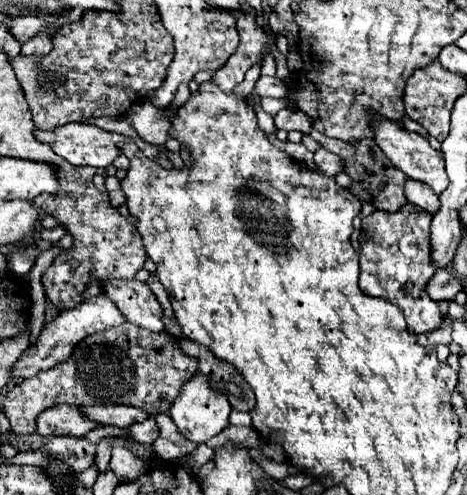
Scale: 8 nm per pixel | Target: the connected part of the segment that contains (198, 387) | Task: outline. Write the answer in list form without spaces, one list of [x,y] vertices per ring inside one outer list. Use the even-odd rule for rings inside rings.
[[[194,374],[180,390],[180,394],[176,396],[176,400],[172,402],[172,408],[170,408],[170,416],[174,420],[174,424],[178,426],[178,430],[188,436],[188,434],[194,434],[194,442],[196,444],[202,444],[206,440],[210,440],[212,436],[220,434],[230,422],[228,422],[228,416],[232,412],[232,406],[228,402],[228,398],[216,390],[210,388],[210,382],[208,382],[208,376],[204,374]]]

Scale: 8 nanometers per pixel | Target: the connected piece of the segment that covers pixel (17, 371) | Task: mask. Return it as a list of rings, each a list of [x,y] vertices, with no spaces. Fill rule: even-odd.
[[[98,294],[90,300],[84,300],[80,306],[72,308],[72,310],[66,310],[66,312],[60,312],[56,316],[54,322],[46,324],[38,342],[34,346],[30,346],[22,356],[20,360],[14,364],[12,368],[12,376],[14,378],[32,378],[34,374],[38,374],[40,370],[50,370],[54,368],[56,364],[68,360],[68,354],[72,354],[72,348],[84,340],[88,334],[94,334],[94,332],[100,332],[100,330],[106,330],[106,328],[112,328],[112,326],[118,326],[124,322],[124,316],[120,314],[120,310],[116,308],[116,304],[106,296],[106,294]]]

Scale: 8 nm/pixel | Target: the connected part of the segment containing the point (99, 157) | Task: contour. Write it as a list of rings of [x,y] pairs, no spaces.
[[[70,122],[68,126],[60,126],[56,130],[34,130],[34,136],[36,136],[36,140],[52,146],[52,150],[58,156],[62,156],[64,160],[68,160],[70,164],[74,164],[74,166],[94,166],[94,168],[110,166],[120,154],[118,142],[128,140],[122,134],[106,132],[106,130],[98,128],[98,126],[82,124],[82,122]]]

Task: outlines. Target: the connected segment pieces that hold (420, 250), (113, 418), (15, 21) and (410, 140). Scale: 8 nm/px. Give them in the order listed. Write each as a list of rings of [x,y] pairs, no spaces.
[[[404,206],[398,212],[382,214],[382,220],[374,220],[374,214],[362,220],[360,232],[360,290],[366,296],[382,298],[396,304],[410,332],[422,334],[434,330],[440,324],[440,308],[426,294],[426,282],[436,272],[430,262],[430,222],[432,216],[424,214],[418,206]]]
[[[86,406],[86,408],[80,408],[80,412],[84,418],[96,424],[104,424],[104,426],[112,424],[122,428],[128,428],[148,418],[142,410],[136,410],[134,406]]]
[[[16,16],[8,22],[8,30],[20,44],[24,44],[28,38],[38,34],[44,26],[46,26],[44,20],[40,20],[38,16]]]
[[[380,116],[374,118],[374,132],[376,132],[376,144],[392,160],[392,164],[396,164],[396,168],[404,170],[412,180],[428,184],[438,196],[448,188],[450,182],[448,182],[446,170],[444,170],[444,156],[440,152],[436,152],[426,138],[422,138],[414,132],[402,130],[398,124],[388,122],[386,118],[380,118]]]

